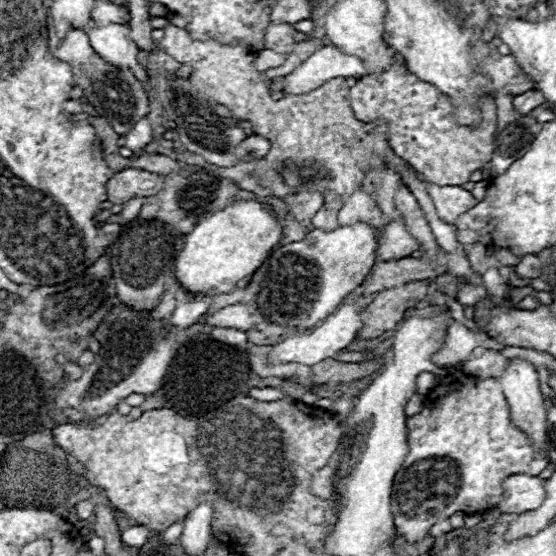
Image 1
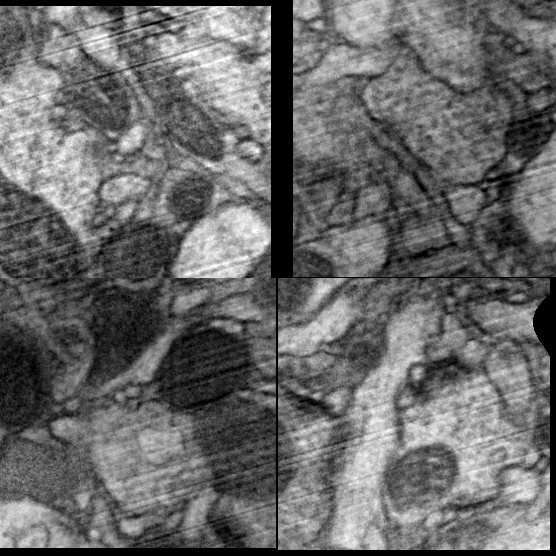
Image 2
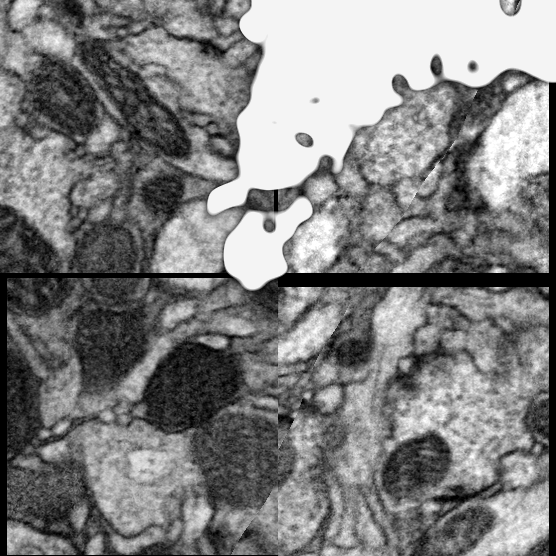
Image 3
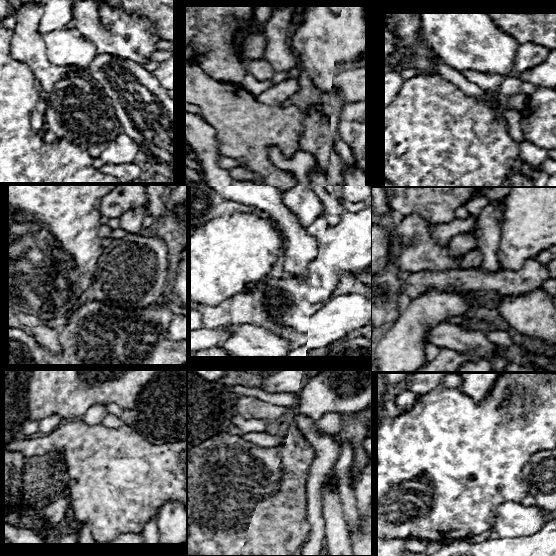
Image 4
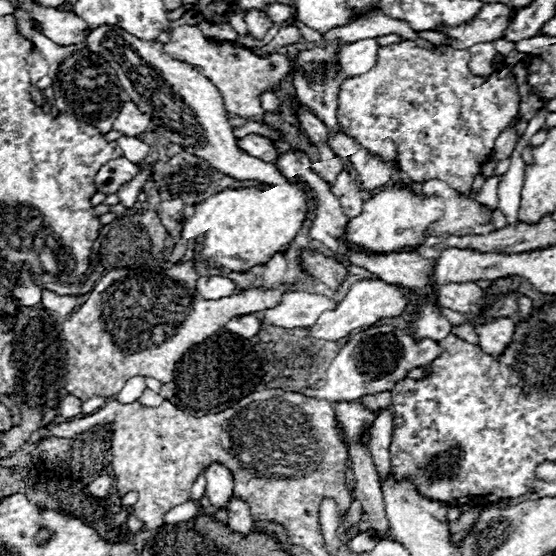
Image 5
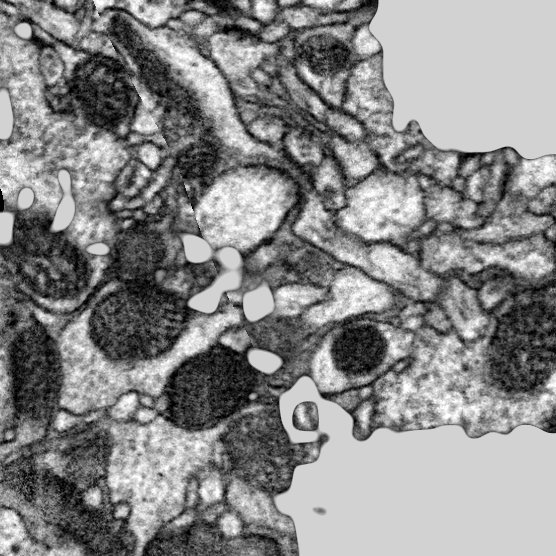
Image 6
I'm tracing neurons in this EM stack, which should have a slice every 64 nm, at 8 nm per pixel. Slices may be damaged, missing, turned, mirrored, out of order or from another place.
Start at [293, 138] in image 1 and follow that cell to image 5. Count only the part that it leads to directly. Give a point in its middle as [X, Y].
[241, 76]

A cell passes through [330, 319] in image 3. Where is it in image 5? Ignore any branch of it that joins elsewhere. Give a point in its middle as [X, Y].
[368, 302]

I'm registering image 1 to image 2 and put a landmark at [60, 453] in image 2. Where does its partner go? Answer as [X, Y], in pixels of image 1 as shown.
[63, 461]

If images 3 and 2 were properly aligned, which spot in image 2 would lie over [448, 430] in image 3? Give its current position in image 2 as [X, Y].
[455, 438]

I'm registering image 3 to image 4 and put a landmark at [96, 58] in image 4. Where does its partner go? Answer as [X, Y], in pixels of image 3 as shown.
[67, 42]

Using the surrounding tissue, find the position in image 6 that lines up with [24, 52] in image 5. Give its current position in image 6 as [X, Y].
[41, 57]

